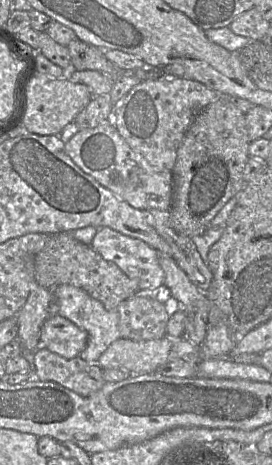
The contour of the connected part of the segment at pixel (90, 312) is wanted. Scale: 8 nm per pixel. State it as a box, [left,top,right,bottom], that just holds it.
[52,285,121,364]

